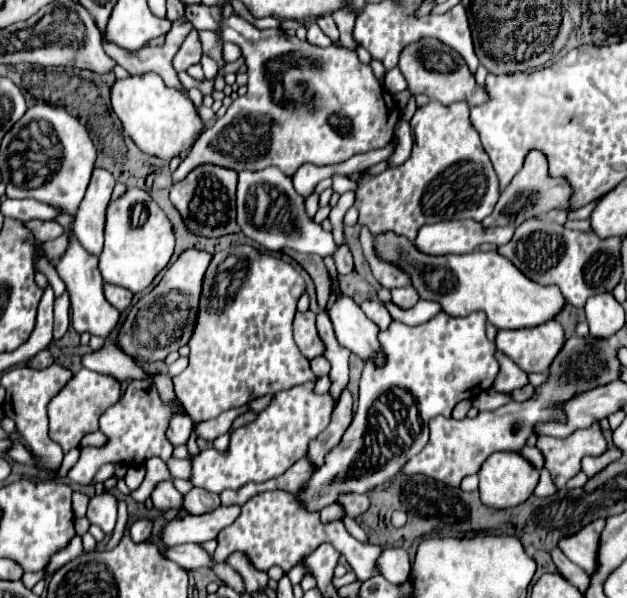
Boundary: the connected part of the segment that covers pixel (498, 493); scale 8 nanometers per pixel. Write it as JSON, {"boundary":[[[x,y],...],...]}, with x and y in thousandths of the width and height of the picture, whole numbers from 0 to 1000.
{"boundary":[[[796,754],[796,758],[783,761],[764,788],[767,838],[770,838],[770,844],[789,848],[789,851],[812,851],[812,848],[831,844],[850,828],[856,804],[860,804],[860,788],[850,784],[828,758]]]}

